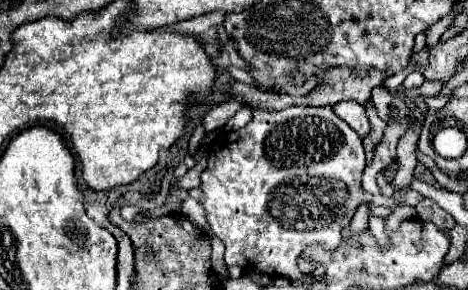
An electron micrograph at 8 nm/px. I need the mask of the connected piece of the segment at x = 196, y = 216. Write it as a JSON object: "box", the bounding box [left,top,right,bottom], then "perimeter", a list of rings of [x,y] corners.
{"box":[181,197,210,233],"perimeter":[[[188,197],[182,202],[181,213],[189,219],[196,227],[208,233],[210,230],[206,219],[205,211],[201,204],[192,197]]]}

